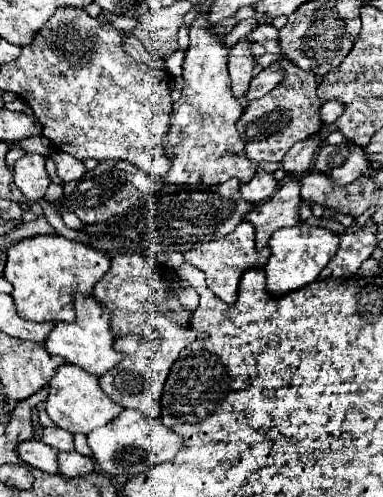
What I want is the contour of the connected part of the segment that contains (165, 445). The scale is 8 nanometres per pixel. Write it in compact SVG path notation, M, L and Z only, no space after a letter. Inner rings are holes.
M124 410L120 416L116 416L106 426L92 430L88 434L88 446L92 448L92 456L96 458L98 466L106 474L136 476L160 462L172 460L182 448L182 436L166 428L160 420L146 418L138 410Z

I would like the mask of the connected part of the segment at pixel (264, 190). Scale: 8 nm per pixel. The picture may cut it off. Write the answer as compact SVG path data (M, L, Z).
M256 172L256 176L250 182L240 186L240 196L244 202L258 204L274 194L276 184L278 182L274 180L274 176L270 172Z

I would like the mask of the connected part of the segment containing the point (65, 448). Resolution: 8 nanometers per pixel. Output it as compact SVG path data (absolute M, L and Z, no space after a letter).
M52 426L52 428L44 428L42 434L42 442L60 450L60 452L72 452L74 450L74 442L72 442L72 434L62 430L60 426Z

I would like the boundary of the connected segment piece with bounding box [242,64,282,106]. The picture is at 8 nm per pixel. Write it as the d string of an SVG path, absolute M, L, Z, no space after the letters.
M276 64L264 68L258 76L252 78L252 82L250 82L250 86L248 86L248 92L242 96L242 104L248 106L252 100L262 98L262 96L264 96L266 92L270 92L280 80L282 80L282 70L280 70Z

